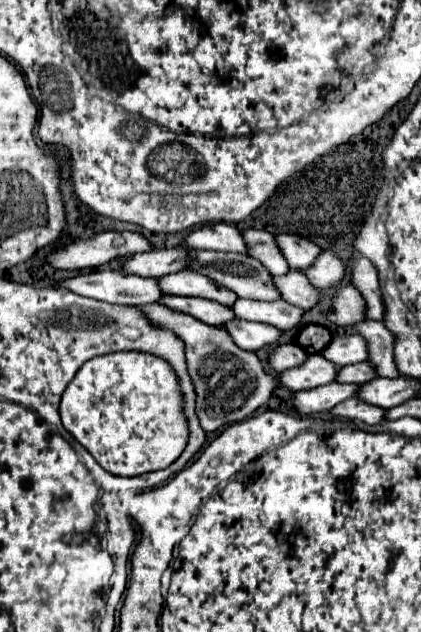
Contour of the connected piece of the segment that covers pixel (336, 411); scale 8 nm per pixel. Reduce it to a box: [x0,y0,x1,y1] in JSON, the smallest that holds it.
[329,398,385,424]

